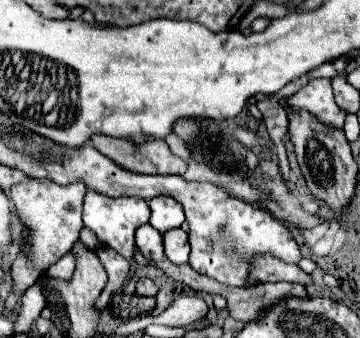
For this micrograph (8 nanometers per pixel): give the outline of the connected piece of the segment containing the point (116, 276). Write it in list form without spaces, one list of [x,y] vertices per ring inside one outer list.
[[[97,248],[95,254],[99,256],[103,268],[109,274],[109,282],[107,282],[103,294],[99,296],[99,308],[105,310],[107,302],[109,302],[109,296],[119,292],[125,286],[125,282],[131,278],[133,272],[131,272],[131,262],[125,260],[123,256],[119,256],[117,252],[111,252],[111,248]]]

